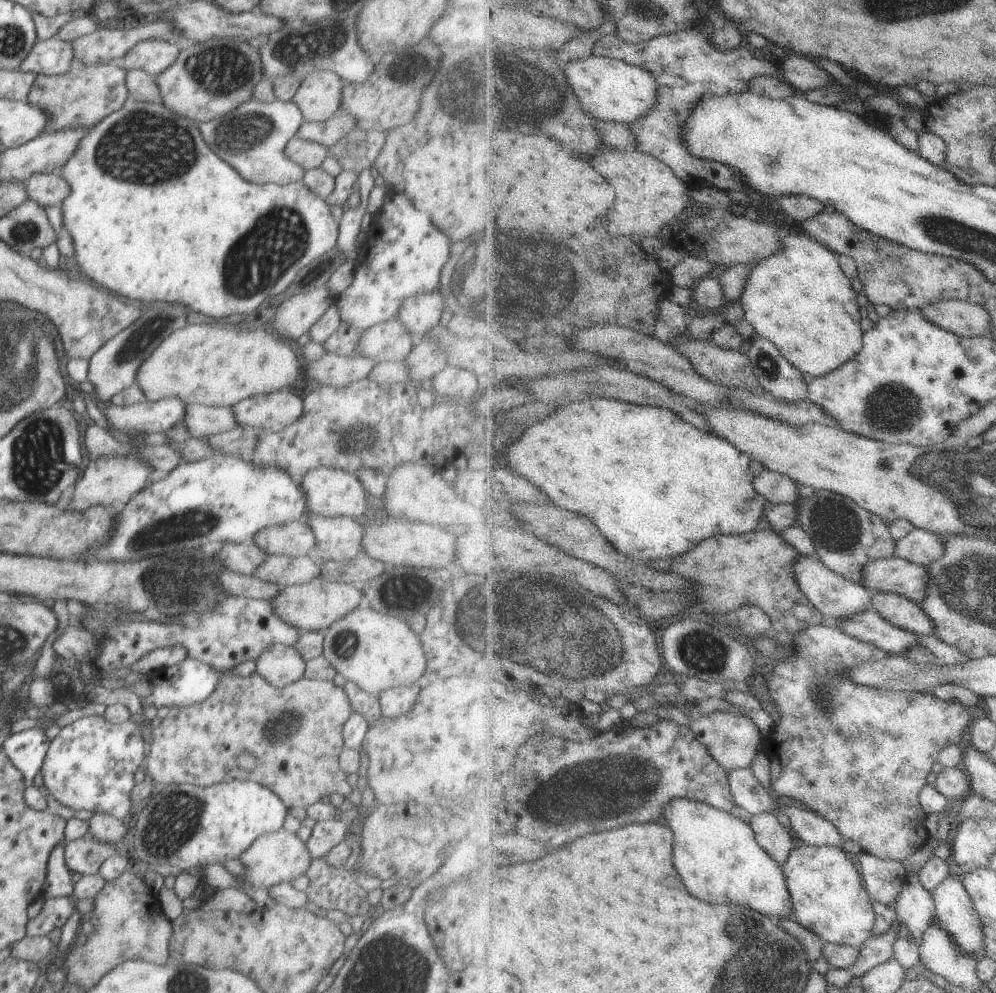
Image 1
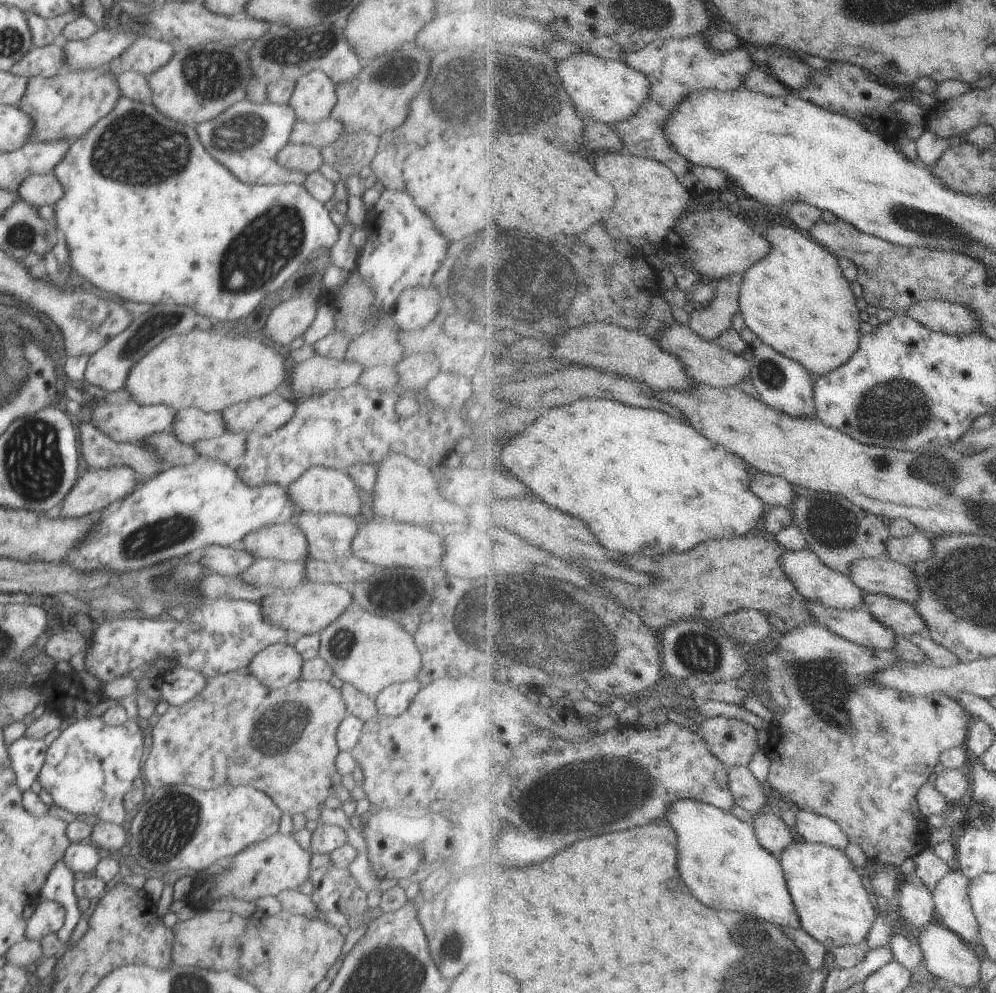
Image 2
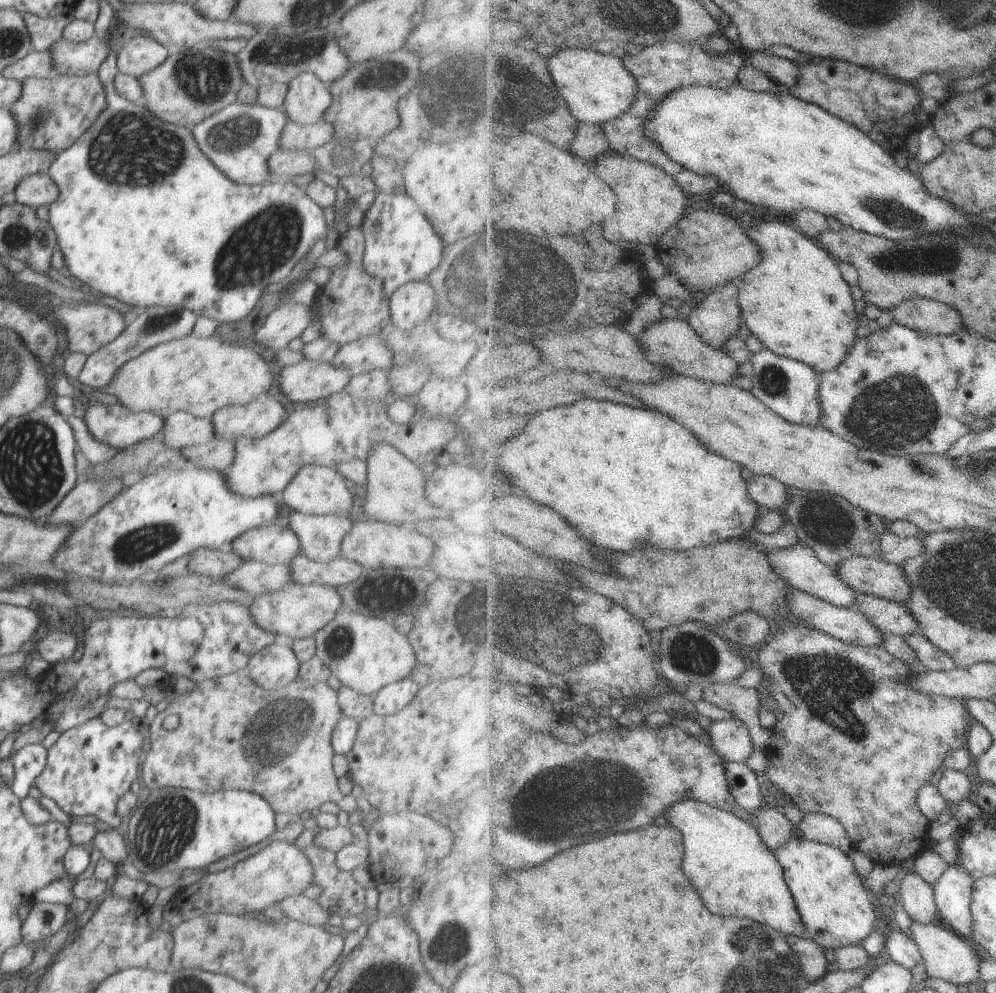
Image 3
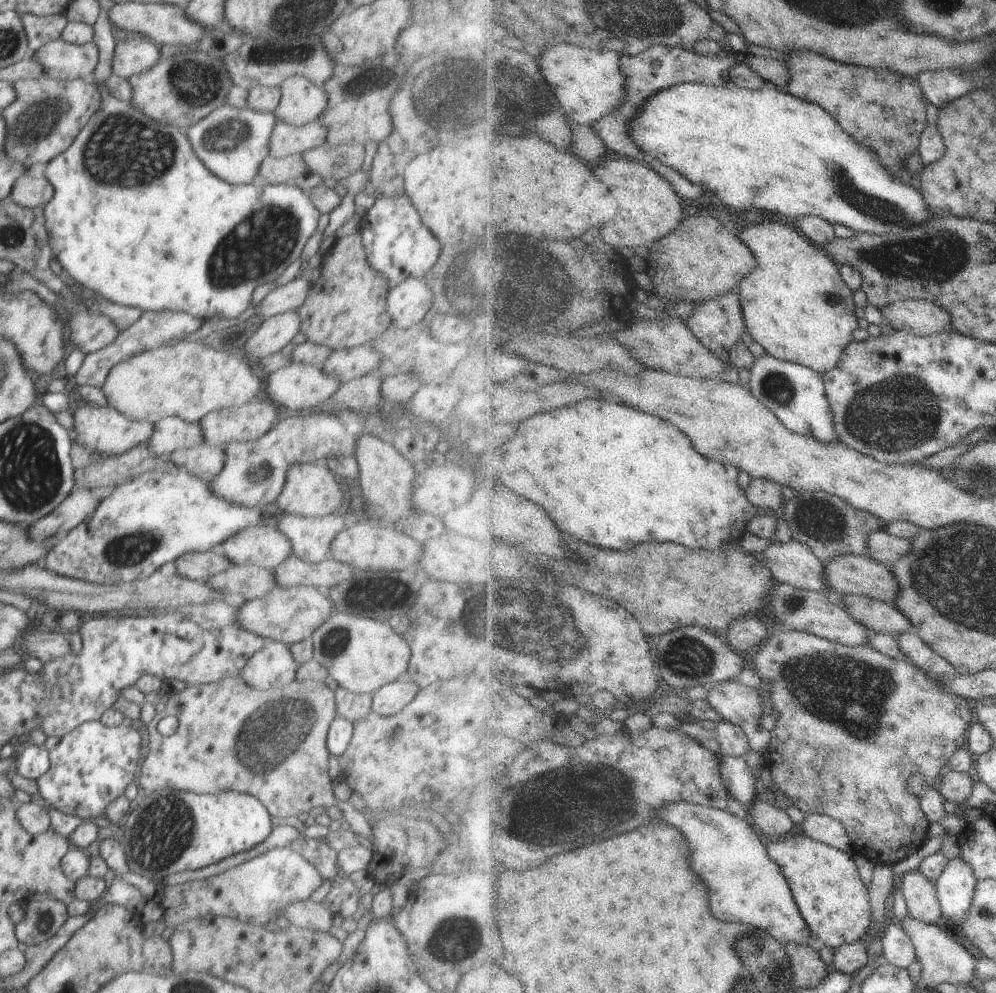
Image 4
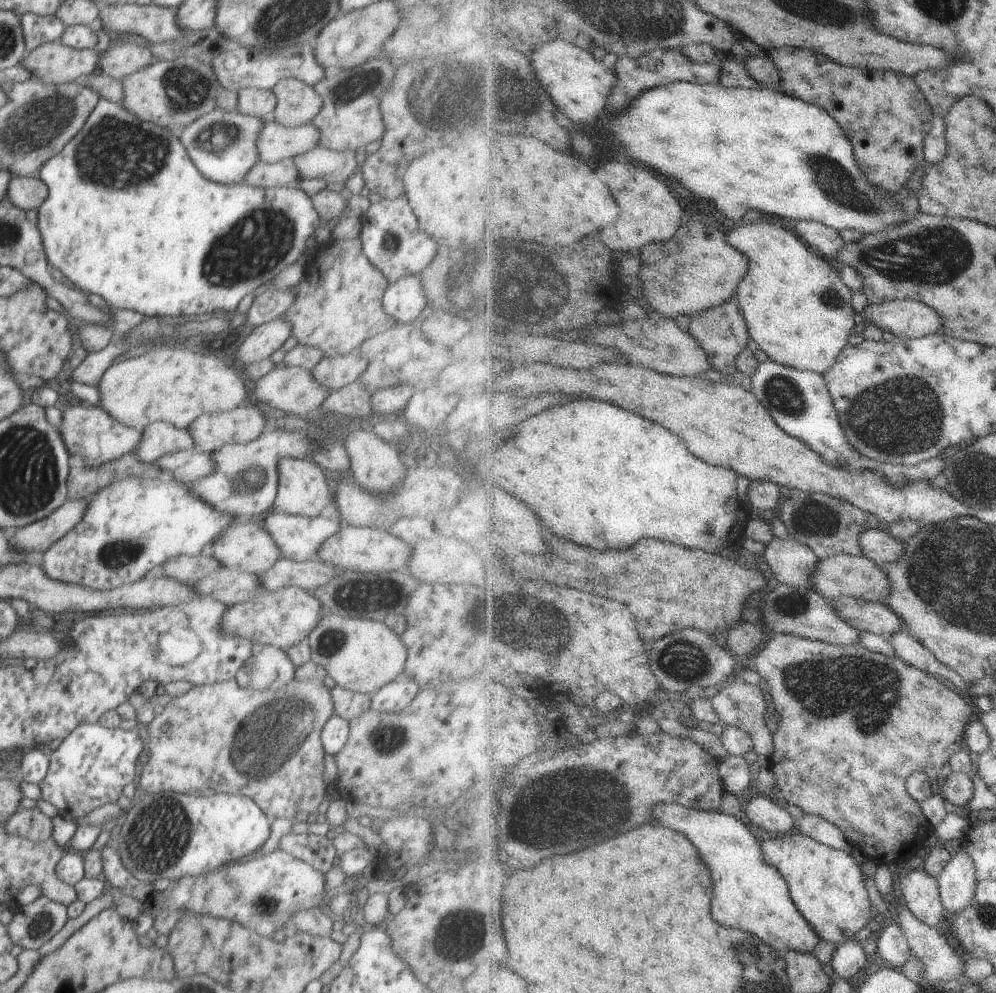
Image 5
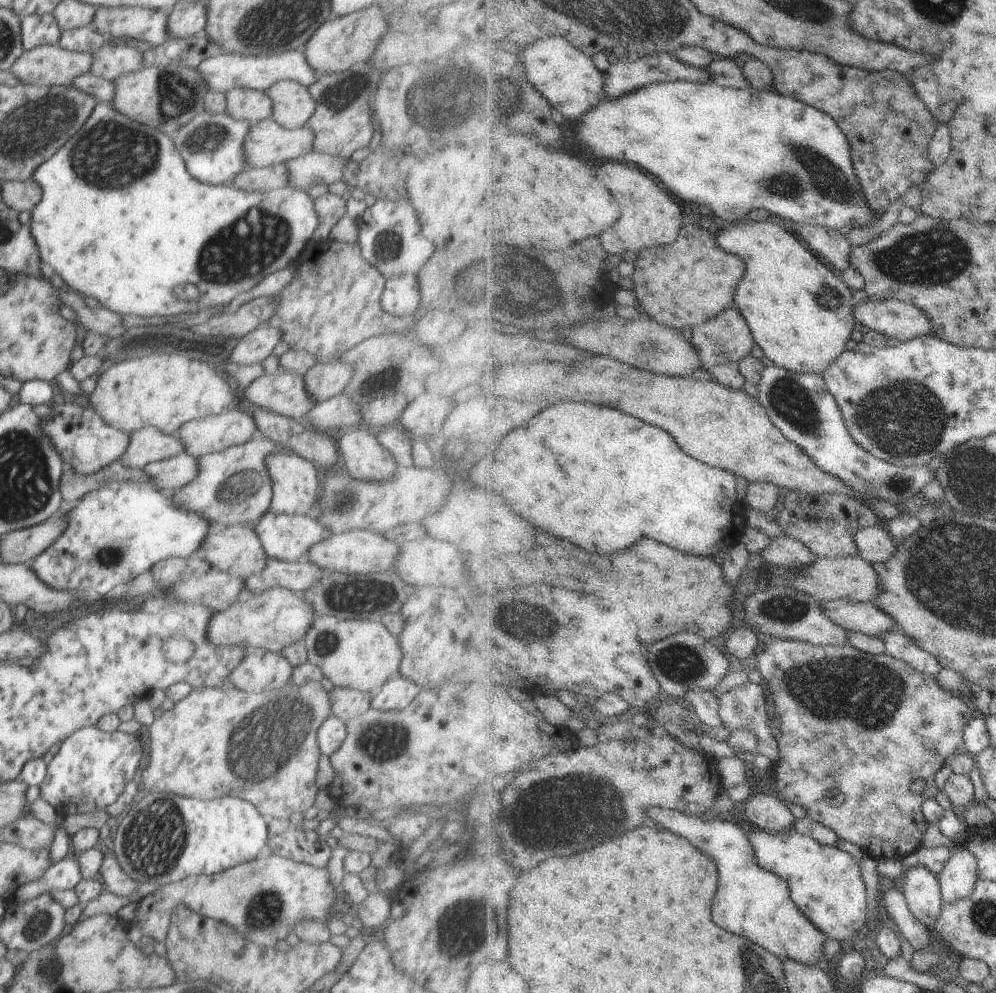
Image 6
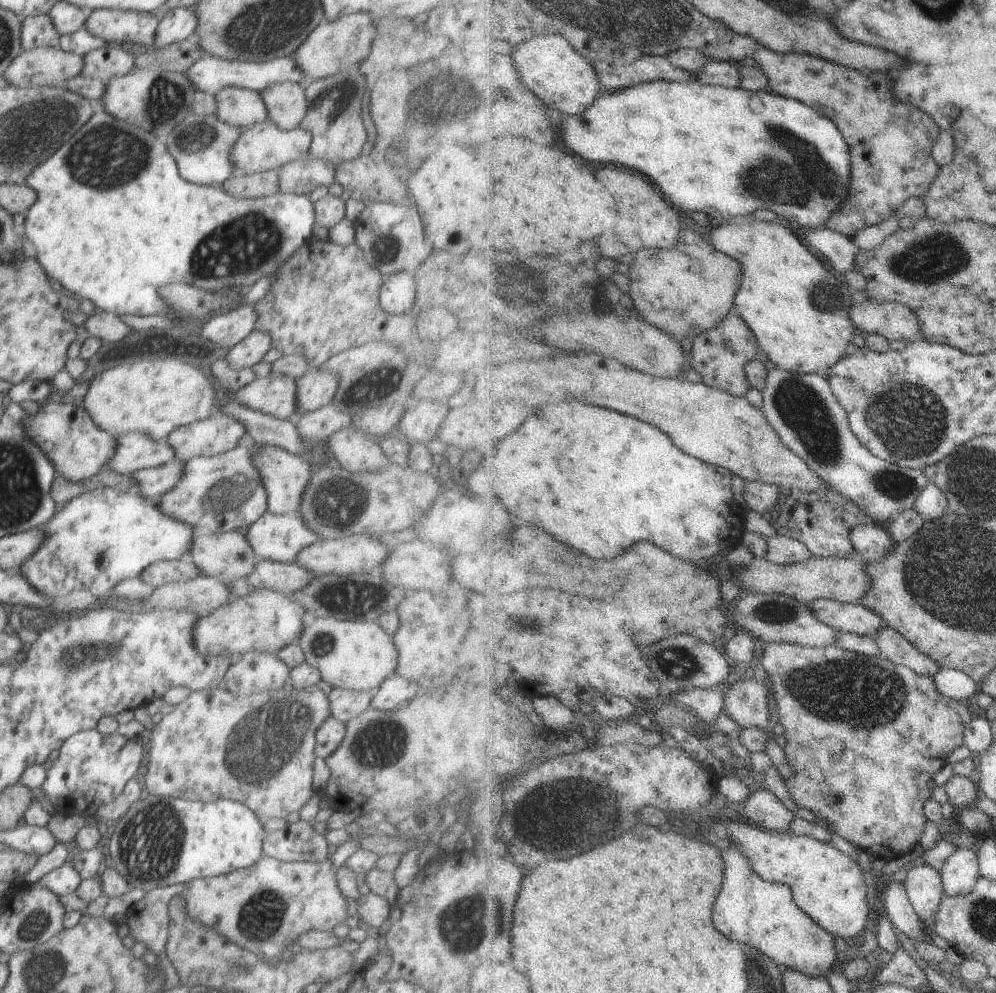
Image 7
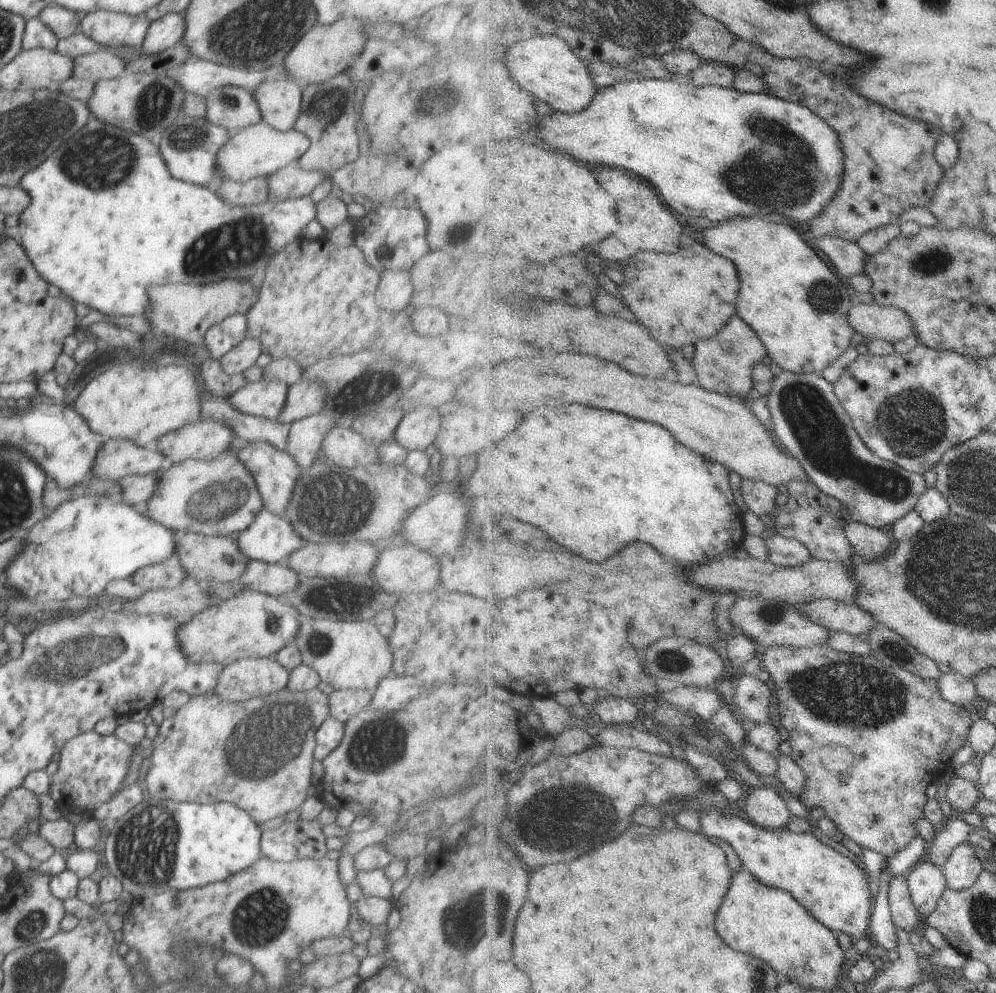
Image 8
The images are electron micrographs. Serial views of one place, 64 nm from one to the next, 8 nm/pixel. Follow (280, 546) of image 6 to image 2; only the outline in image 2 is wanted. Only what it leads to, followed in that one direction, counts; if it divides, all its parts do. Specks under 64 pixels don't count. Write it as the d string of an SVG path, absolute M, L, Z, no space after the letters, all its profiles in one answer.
M302 511L295 526L304 533L308 557L329 562L342 557L342 550L348 550L348 540L354 538L359 520L334 513L315 515Z

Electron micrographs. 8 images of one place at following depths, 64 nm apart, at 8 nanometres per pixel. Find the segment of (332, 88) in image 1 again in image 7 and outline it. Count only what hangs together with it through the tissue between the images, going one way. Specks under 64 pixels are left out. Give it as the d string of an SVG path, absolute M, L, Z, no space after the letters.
M296 81L272 83L263 88L259 95L267 108L268 120L283 131L299 126L310 105L305 97L304 85Z

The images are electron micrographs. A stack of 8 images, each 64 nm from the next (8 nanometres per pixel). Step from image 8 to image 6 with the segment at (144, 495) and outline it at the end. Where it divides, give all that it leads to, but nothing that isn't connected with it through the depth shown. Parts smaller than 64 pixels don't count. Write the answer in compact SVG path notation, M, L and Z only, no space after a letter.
M182 451L178 456L152 462L143 470L154 480L158 490L164 494L175 494L198 476L198 458Z

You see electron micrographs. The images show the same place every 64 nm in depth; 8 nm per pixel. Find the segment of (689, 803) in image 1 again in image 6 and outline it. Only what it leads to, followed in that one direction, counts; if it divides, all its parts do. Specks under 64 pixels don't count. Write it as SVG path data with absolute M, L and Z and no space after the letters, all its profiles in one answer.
M652 807L648 810L648 816L650 818L647 817L647 822L652 820L651 823L688 838L694 845L698 844L702 852L718 860L720 892L716 896L714 908L716 924L720 924L724 930L762 944L762 947L780 956L781 960L792 958L808 966L823 966L829 936L793 900L790 882L778 872L764 870L760 866L748 832L732 820L703 820L701 815L686 814L672 808Z

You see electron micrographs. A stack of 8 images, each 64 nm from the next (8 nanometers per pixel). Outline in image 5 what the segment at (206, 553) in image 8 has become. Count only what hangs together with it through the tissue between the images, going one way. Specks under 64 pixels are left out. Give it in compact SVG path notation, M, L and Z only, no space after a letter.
M234 521L232 526L228 526L212 544L212 556L220 560L224 567L239 569L243 572L250 572L261 575L266 573L275 562L282 558L280 548L276 542L270 538L270 534L253 521Z

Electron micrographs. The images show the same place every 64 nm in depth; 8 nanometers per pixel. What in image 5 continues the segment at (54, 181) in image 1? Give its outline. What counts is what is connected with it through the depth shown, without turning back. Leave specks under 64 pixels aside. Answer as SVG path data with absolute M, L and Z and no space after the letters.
M39 176L12 177L9 184L8 198L16 208L24 211L36 210L48 198L48 186L40 180Z

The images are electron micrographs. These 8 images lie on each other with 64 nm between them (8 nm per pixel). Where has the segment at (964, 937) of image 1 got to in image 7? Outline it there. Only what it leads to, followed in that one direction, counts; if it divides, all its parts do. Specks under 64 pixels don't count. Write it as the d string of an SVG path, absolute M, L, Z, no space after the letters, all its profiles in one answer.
M957 848L946 860L942 868L942 888L944 896L964 896L970 894L979 878L979 859L973 850Z

